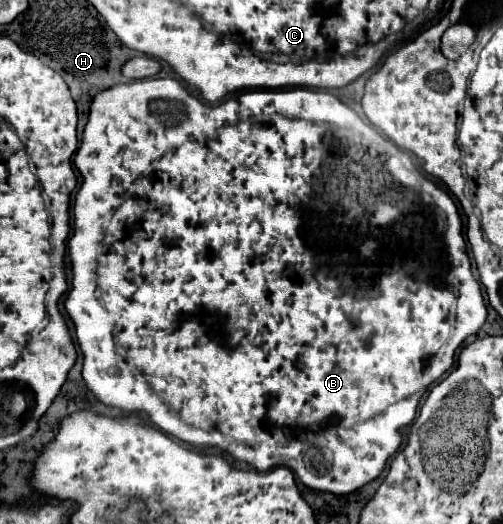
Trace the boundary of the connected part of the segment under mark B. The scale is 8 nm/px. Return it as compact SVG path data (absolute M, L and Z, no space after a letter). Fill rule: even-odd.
M172 77L133 80L100 91L92 101L82 143L74 155L82 185L74 203L74 235L68 241L72 289L64 303L84 353L82 377L88 389L98 399L100 391L104 391L104 399L100 401L106 405L128 413L146 413L156 427L190 445L218 447L258 471L284 465L310 489L348 495L376 479L382 473L386 459L398 451L402 429L412 423L420 397L452 367L454 353L464 339L474 335L486 321L486 305L480 293L480 283L470 269L466 241L462 237L462 221L454 201L414 167L410 155L392 153L400 149L388 142L390 140L386 141L373 126L366 125L336 95L326 91L246 91L216 105L200 101L182 81ZM296 115L312 115L312 121L296 119ZM356 163L368 163L368 189L360 189L352 183ZM130 199L132 207L124 203ZM122 205L124 213L114 217L114 211ZM232 441L252 447L232 447Z

